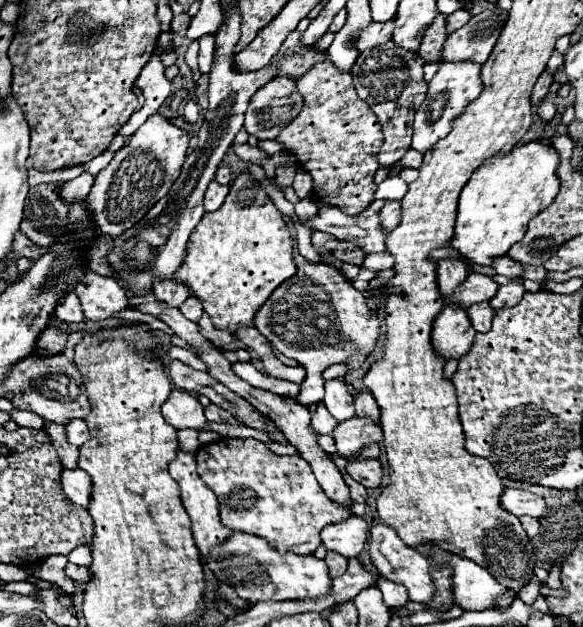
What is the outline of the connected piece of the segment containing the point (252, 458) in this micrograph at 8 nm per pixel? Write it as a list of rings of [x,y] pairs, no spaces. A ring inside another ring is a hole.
[[[220,438],[214,444],[200,446],[196,462],[200,478],[218,498],[222,524],[230,530],[262,536],[278,552],[314,554],[320,546],[322,528],[350,516],[346,508],[340,508],[322,492],[306,460],[300,456],[276,456],[260,440]]]

